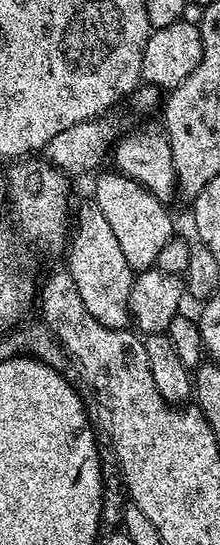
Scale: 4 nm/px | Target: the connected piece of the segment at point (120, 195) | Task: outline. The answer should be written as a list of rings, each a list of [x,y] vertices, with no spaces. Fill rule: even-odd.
[[[110,171],[97,181],[97,197],[95,203],[99,211],[103,211],[107,223],[111,223],[111,231],[115,231],[115,239],[119,239],[119,247],[123,247],[123,255],[127,255],[127,263],[135,271],[144,271],[156,266],[159,251],[163,251],[163,243],[175,236],[173,221],[169,218],[166,206],[149,189],[123,174]]]

